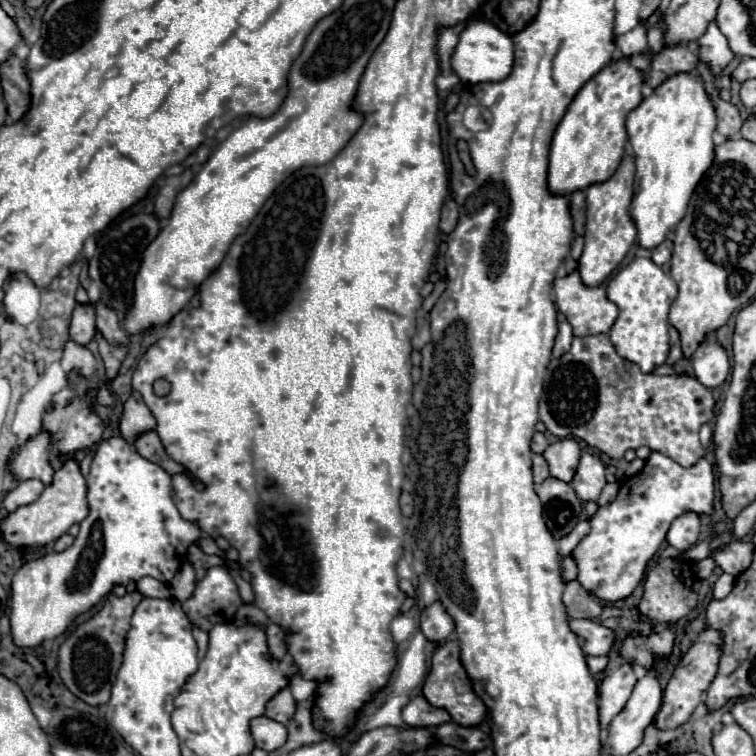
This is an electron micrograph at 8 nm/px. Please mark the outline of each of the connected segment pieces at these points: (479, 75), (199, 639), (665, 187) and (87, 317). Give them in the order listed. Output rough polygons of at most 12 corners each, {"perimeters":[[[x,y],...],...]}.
{"perimeters":[[[474,18],[450,64],[468,84],[504,80],[510,36]],[[192,630],[198,644],[198,658],[202,660],[208,648],[208,634]],[[678,74],[628,114],[640,248],[660,246],[714,160],[716,112]],[[94,302],[76,304],[70,340],[86,346],[94,338]]]}

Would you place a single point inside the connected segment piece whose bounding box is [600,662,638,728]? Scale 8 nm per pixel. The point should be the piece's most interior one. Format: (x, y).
(615, 689)

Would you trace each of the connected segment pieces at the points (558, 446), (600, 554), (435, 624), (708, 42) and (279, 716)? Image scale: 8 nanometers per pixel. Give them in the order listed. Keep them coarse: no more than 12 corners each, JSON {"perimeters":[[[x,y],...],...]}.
{"perimeters":[[[562,438],[544,450],[550,476],[570,482],[580,450],[572,438]],[[652,452],[598,508],[578,580],[622,600],[674,518],[714,512],[706,458]],[[442,604],[422,612],[420,630],[430,642],[444,642],[454,630]],[[714,22],[698,44],[698,56],[720,74],[734,58]],[[290,686],[268,704],[266,716],[286,724],[296,712]]]}

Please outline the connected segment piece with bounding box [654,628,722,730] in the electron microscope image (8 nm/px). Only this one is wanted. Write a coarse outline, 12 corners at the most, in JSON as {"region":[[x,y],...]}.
{"region":[[710,628],[664,688],[654,728],[674,730],[702,702],[722,654]]}

